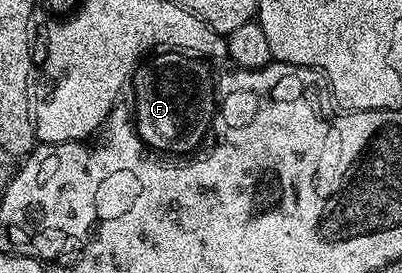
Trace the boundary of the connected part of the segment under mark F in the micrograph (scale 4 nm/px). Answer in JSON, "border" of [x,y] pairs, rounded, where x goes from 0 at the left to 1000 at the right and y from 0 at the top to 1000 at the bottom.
{"border":[[[410,187],[378,198],[336,249],[331,432],[338,491],[363,535],[403,564],[455,575],[507,520],[505,502],[512,487],[517,498],[540,403],[540,289],[532,271],[525,278],[525,245],[502,209]]]}

